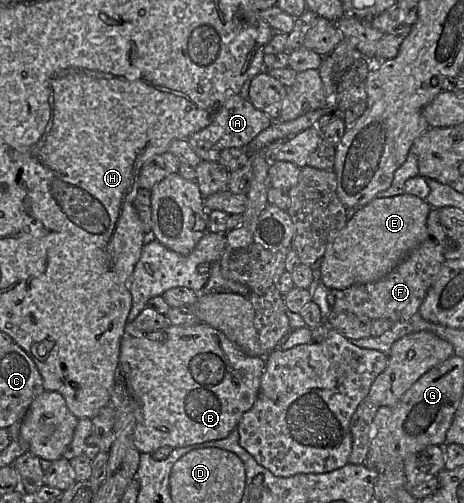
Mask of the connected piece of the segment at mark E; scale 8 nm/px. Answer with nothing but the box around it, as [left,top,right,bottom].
[320,192,431,290]

